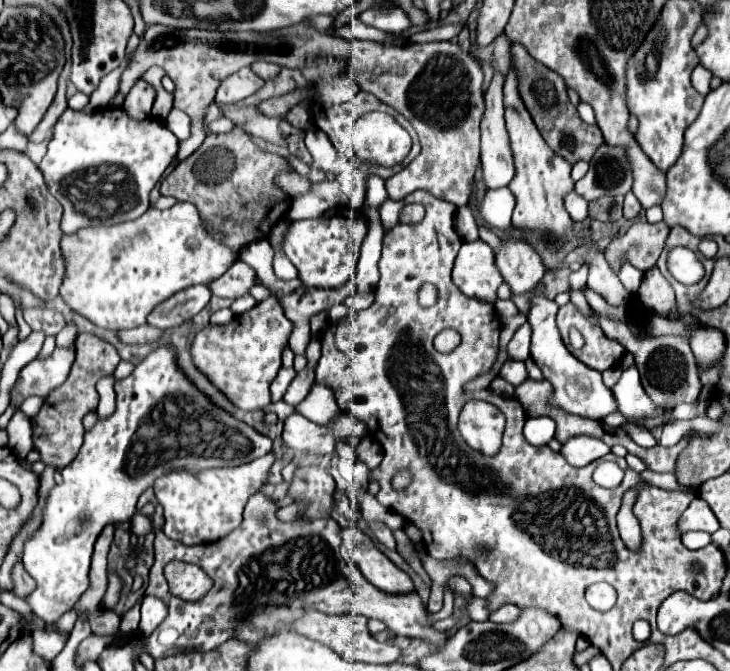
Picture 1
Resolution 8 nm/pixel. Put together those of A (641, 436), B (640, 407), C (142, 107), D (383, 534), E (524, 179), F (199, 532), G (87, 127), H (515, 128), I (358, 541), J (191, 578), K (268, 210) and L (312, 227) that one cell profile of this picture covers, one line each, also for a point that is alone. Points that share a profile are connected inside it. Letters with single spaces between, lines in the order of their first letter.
A
B
C
D
E H
F
G
I
J
K
L

